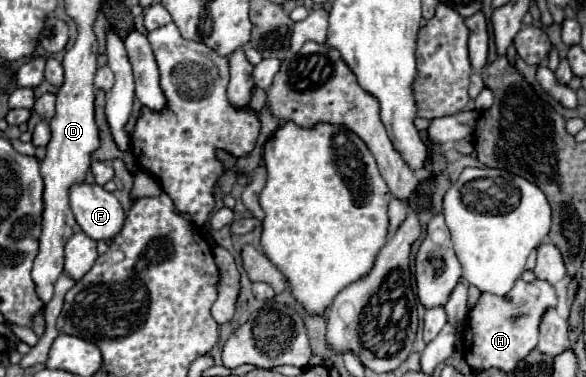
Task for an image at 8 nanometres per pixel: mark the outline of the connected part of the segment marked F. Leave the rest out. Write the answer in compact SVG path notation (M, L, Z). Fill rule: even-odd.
M98 184L72 186L70 208L82 232L92 240L112 240L126 220L118 198Z

